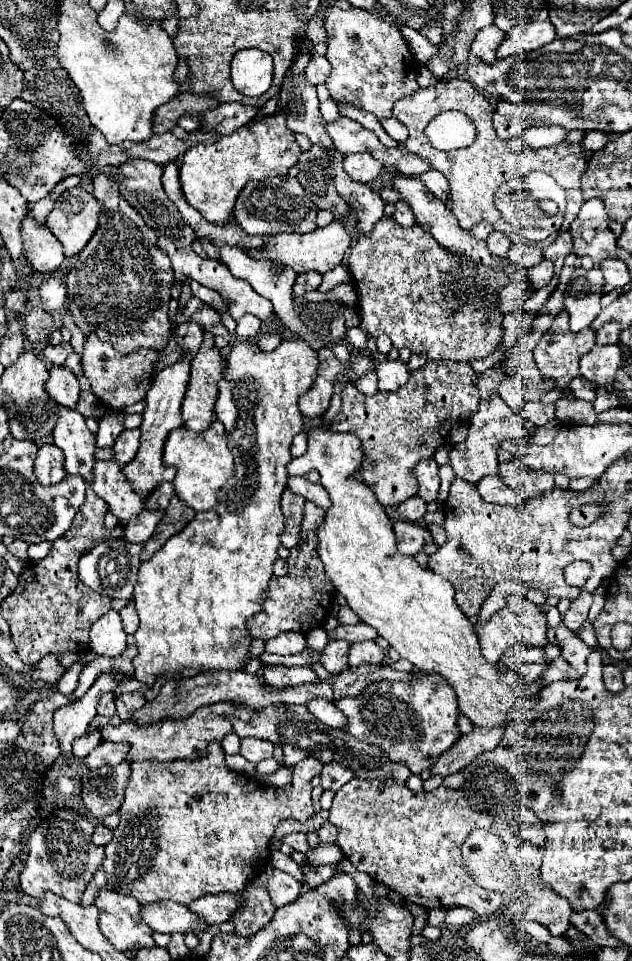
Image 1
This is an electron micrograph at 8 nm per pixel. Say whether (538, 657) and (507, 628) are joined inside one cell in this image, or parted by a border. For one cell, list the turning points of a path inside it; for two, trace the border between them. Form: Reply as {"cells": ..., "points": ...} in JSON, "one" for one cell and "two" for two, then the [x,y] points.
{"cells":"two","points":[[500,664],[503,655],[516,644],[545,646]]}

